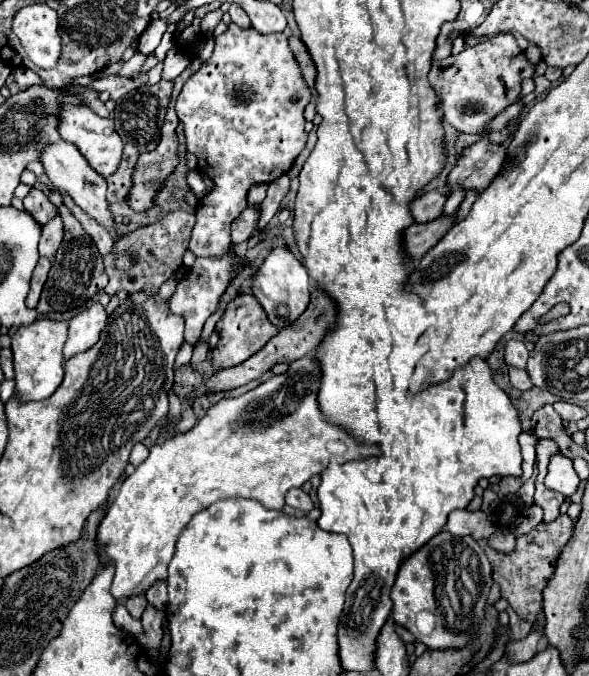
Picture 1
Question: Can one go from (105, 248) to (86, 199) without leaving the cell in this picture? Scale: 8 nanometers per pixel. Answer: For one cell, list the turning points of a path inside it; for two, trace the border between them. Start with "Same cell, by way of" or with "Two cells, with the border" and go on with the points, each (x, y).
Two cells, with the border (60, 190), (67, 193), (87, 215), (95, 219), (100, 226), (103, 226), (104, 230), (107, 230), (108, 234), (113, 238), (114, 243)

